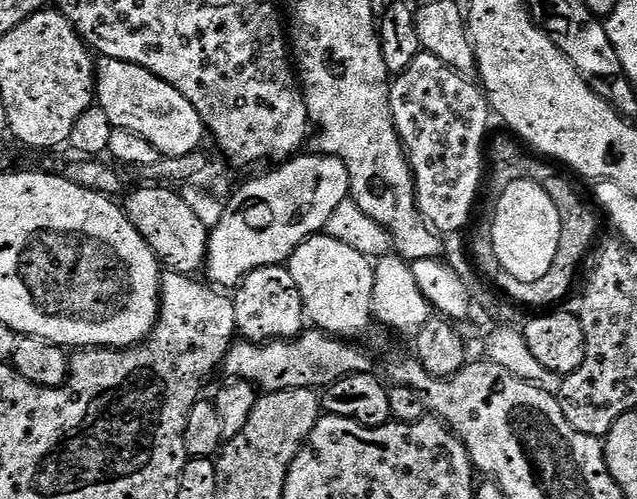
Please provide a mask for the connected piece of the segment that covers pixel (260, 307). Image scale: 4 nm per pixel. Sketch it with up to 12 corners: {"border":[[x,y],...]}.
{"border":[[290,268],[254,269],[233,293],[235,328],[250,342],[304,332]]}

